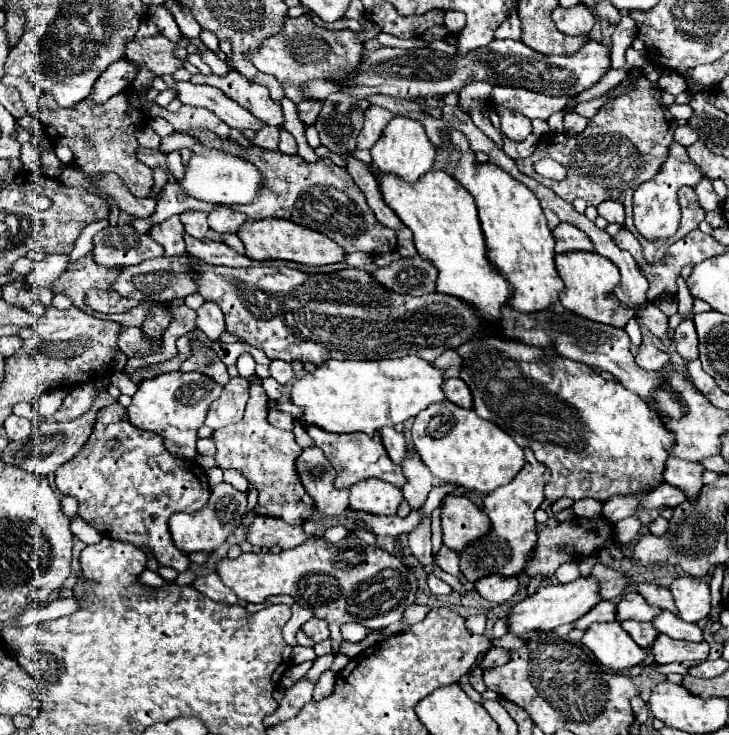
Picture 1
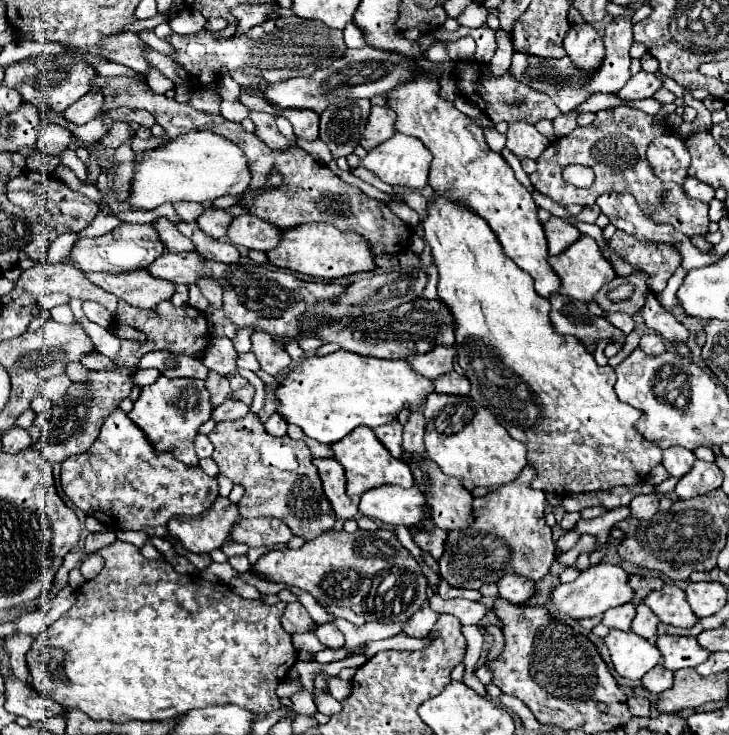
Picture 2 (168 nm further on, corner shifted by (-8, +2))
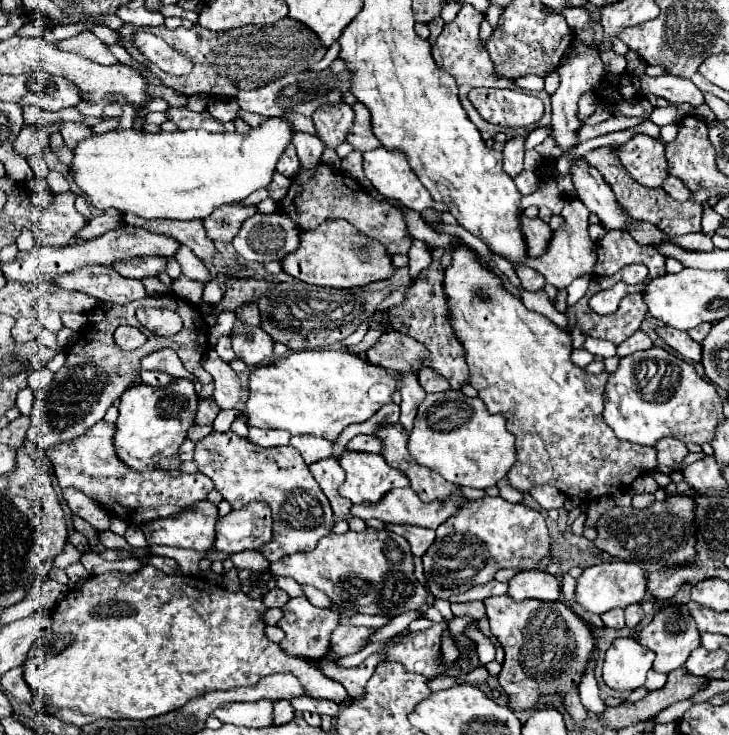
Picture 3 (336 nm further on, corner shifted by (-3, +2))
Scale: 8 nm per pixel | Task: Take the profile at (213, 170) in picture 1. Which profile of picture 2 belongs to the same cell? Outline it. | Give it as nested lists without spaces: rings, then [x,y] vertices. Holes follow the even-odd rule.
[[[208,130],[186,134],[182,138],[174,138],[166,142],[162,148],[146,152],[136,166],[132,178],[132,198],[130,204],[136,210],[154,210],[164,202],[208,202],[226,194],[242,194],[251,181],[251,172],[242,150],[228,142],[228,138],[220,138]]]

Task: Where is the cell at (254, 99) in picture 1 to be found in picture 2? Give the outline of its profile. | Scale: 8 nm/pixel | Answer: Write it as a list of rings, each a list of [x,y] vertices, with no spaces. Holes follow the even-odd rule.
[[[270,104],[278,116],[286,118],[294,130],[298,138],[306,138],[306,140],[314,140],[318,138],[318,126],[320,126],[320,116],[312,110],[300,110],[300,108],[280,108],[276,104]]]

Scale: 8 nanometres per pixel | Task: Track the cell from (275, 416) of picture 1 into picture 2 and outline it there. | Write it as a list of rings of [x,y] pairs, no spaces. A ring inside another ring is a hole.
[[[276,412],[276,414],[272,414],[268,418],[268,422],[264,426],[266,426],[268,434],[272,434],[272,436],[284,436],[286,434],[286,428],[288,428],[288,422],[286,422],[286,418],[282,414]]]

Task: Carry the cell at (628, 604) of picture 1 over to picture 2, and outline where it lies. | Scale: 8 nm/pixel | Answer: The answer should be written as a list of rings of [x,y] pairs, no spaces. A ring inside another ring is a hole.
[[[672,582],[662,586],[660,590],[652,590],[642,602],[646,606],[650,606],[650,610],[664,624],[690,628],[690,626],[694,626],[698,622],[698,618],[692,614],[690,606],[688,606],[688,602],[684,598],[684,592]]]

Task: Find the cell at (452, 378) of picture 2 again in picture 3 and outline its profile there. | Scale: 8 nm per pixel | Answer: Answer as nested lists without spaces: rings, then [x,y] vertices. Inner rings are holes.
[[[421,368],[417,372],[417,376],[419,376],[419,382],[421,382],[425,392],[443,392],[443,390],[449,390],[449,382],[443,376],[439,376],[433,368]]]

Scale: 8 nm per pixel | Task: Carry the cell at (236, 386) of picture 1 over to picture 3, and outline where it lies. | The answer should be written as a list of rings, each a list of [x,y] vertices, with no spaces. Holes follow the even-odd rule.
[[[209,348],[205,354],[203,354],[203,360],[201,362],[207,362],[207,372],[213,376],[213,384],[215,384],[215,394],[213,394],[213,400],[223,408],[223,410],[229,410],[229,408],[235,408],[235,404],[241,400],[241,394],[243,394],[243,388],[241,388],[241,382],[239,382],[239,376],[231,370],[231,366],[227,362],[223,362],[219,358],[219,354]]]

